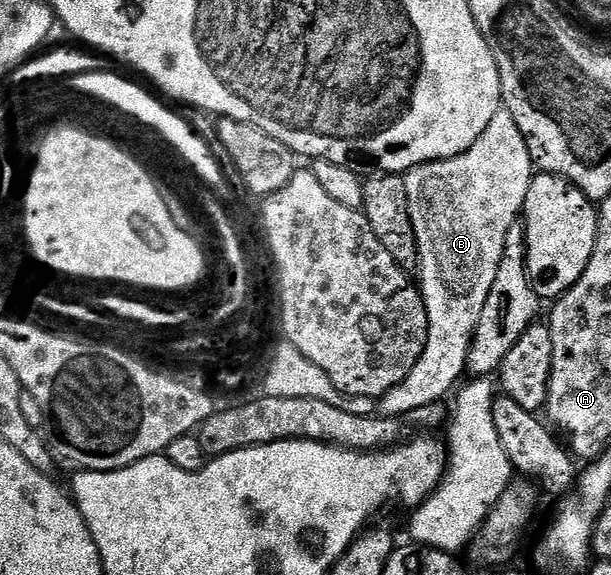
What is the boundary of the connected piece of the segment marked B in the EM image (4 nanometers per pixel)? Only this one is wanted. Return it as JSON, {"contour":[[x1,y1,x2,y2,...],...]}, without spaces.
{"contour":[[503,107,496,112,494,119,490,119,490,127,482,131,482,135,466,152,450,159,427,161,425,165,418,165,403,174,410,223,414,227,418,245,418,288,428,312,428,342,418,363,414,363,414,371,410,371,410,375,406,375,398,387,379,398,381,414,408,414,426,404,443,402,447,393,451,394,457,388,456,380,468,369,470,343,478,327,478,319,482,319,482,307,486,307,490,286,498,276,498,263,502,263,504,258,506,231,510,231,510,227,517,224,523,214,533,176,534,166,526,139]]}

